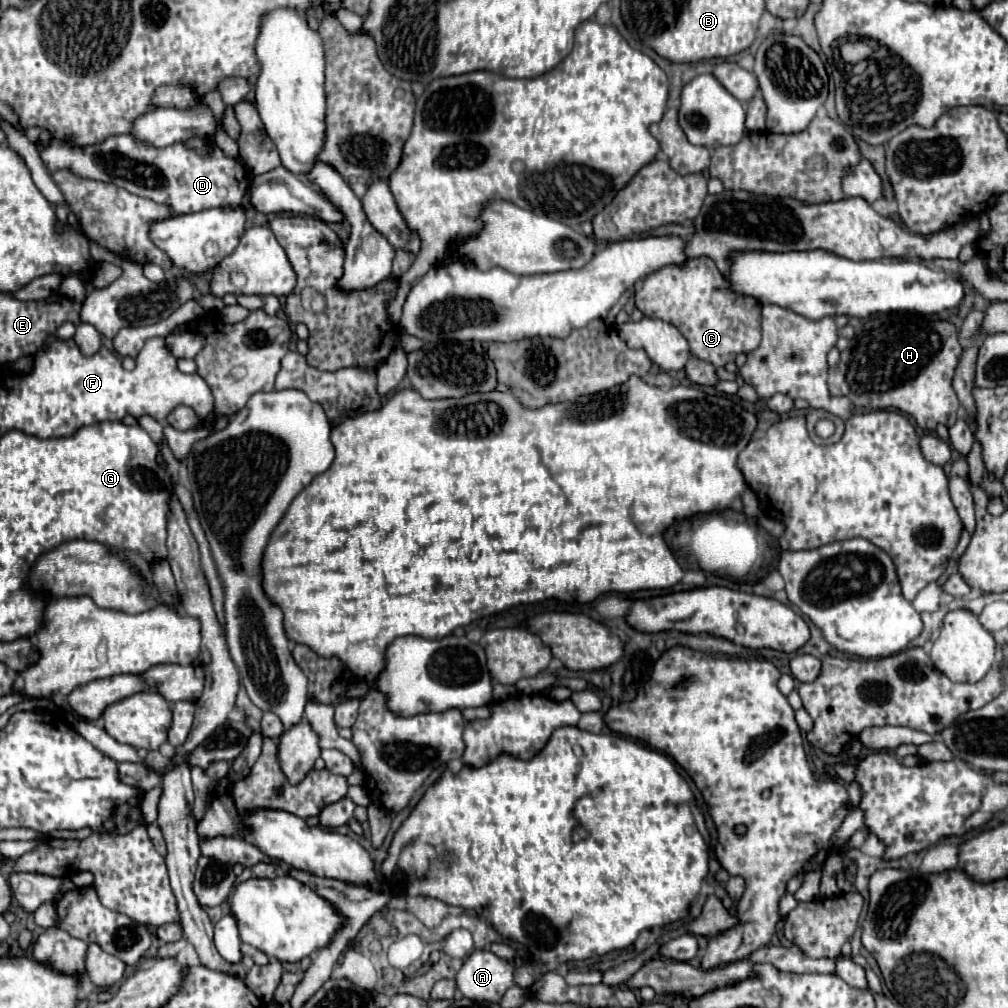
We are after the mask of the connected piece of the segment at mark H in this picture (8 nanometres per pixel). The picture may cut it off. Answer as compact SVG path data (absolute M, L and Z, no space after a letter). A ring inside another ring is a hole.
M894 312L864 318L856 326L856 336L840 356L840 364L830 368L828 388L832 396L846 396L860 410L896 408L914 416L924 430L938 424L952 426L960 412L952 378L962 354L956 328L946 320L932 320L922 314Z

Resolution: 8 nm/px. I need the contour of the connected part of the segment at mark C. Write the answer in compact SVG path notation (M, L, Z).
M704 256L688 260L684 262L684 266L664 266L664 270L656 270L656 274L650 274L644 280L642 288L636 292L636 306L644 312L644 316L674 324L688 340L690 354L704 362L710 362L716 368L732 362L738 354L750 352L760 344L760 302L734 294L726 286L726 280L718 272L716 264Z

